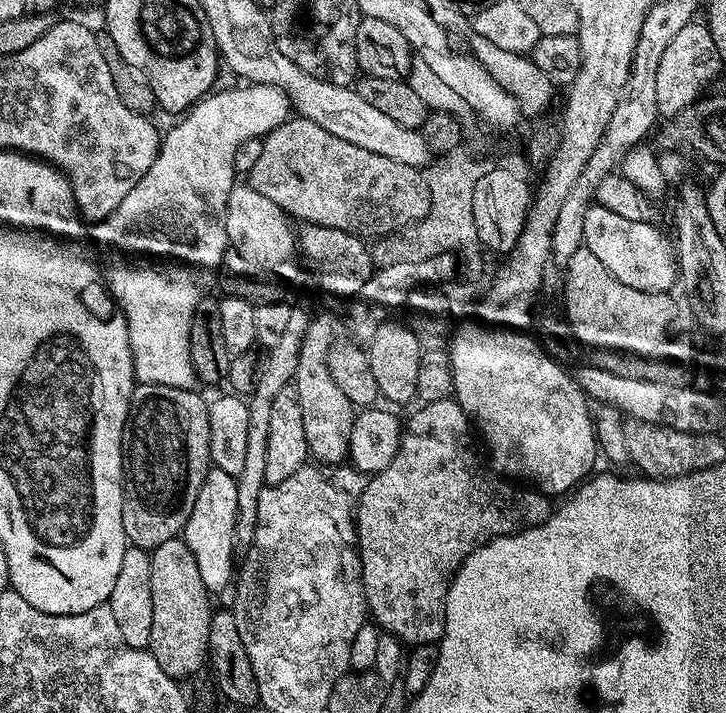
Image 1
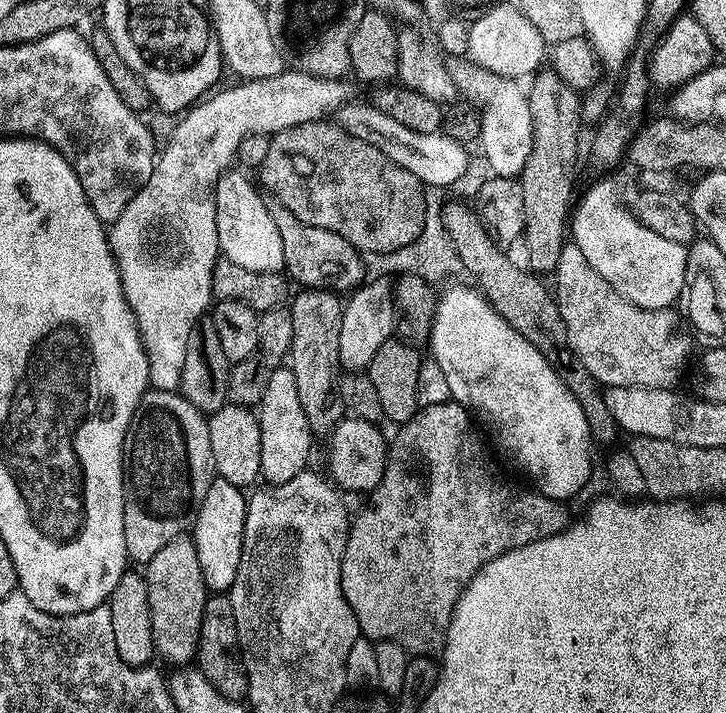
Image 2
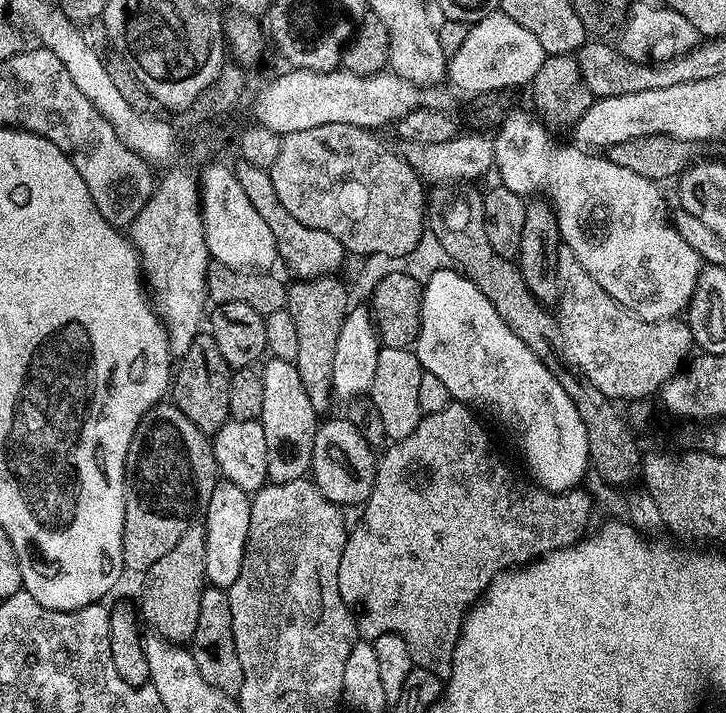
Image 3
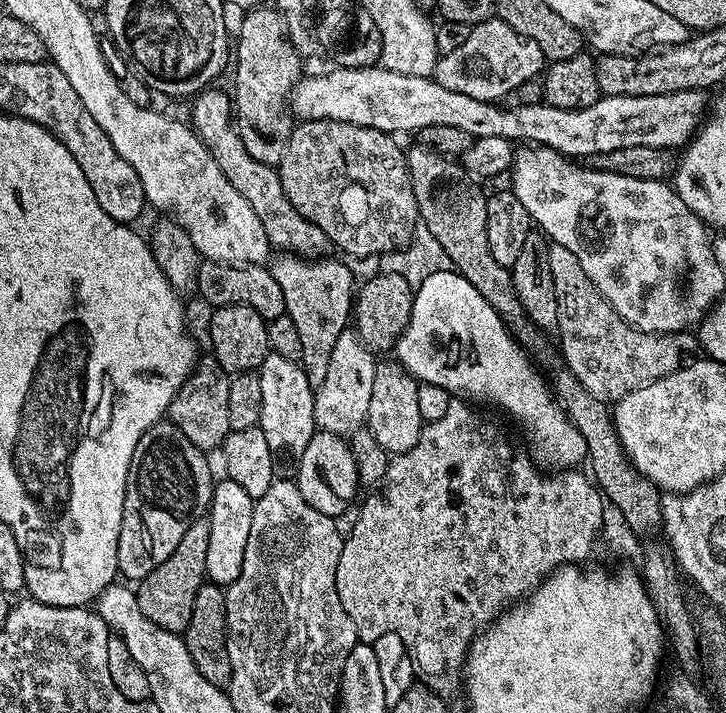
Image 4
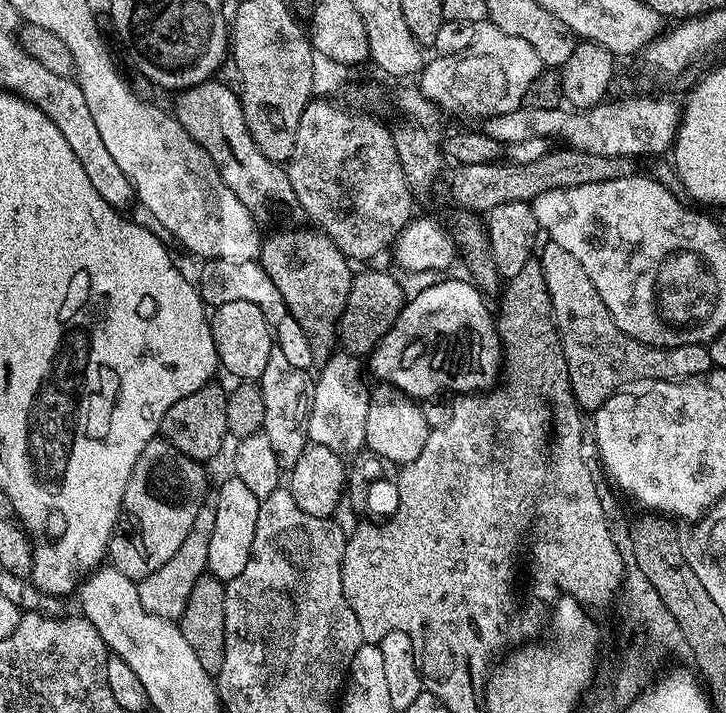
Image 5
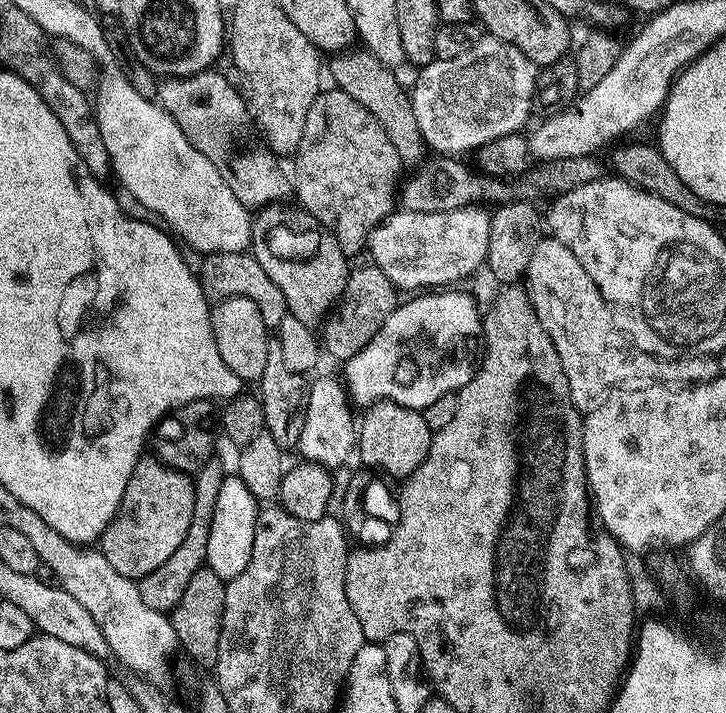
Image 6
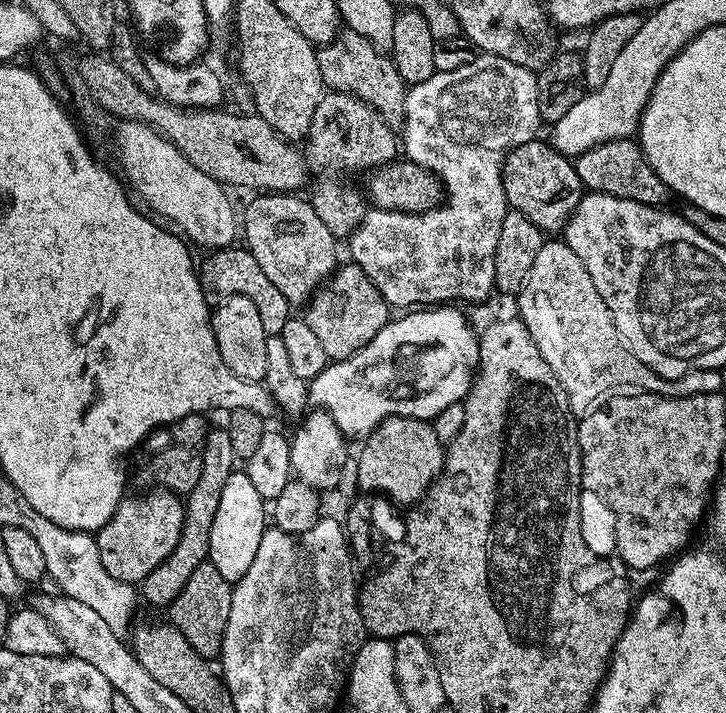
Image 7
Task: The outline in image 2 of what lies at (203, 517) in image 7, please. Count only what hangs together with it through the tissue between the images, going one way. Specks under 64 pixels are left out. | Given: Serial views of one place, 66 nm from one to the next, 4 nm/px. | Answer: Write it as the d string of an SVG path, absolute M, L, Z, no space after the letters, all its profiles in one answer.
M191 535L170 538L170 542L166 542L166 546L162 546L162 550L158 550L158 554L148 560L143 577L148 583L150 626L155 655L169 660L172 666L191 665L198 650L202 610L206 610L210 595L202 578L202 566L198 566L198 550Z

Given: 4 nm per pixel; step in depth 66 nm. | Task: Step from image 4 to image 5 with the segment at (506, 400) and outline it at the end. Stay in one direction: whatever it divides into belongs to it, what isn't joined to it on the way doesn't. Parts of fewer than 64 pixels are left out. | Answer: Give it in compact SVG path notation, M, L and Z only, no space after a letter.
M440 280L422 289L413 300L411 297L405 303L394 326L370 353L372 372L377 376L377 381L393 384L413 398L436 398L448 394L444 392L475 394L497 383L502 372L502 349L500 335L496 333L496 322L493 313L488 313L488 304L484 301L487 299L480 289L464 280Z

